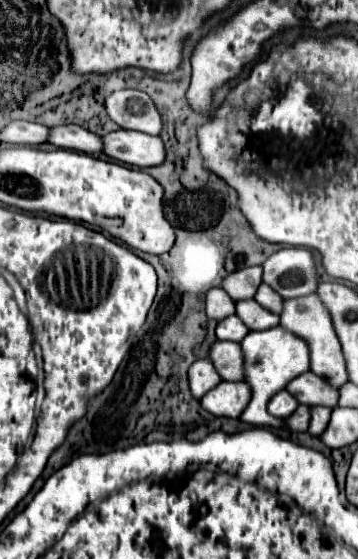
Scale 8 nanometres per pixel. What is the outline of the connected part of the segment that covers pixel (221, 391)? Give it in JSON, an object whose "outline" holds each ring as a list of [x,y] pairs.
{"outline":[[[220,381],[214,389],[210,389],[200,399],[200,405],[216,417],[236,419],[248,405],[248,399],[250,399],[250,387],[244,381],[238,381],[238,383]]]}

